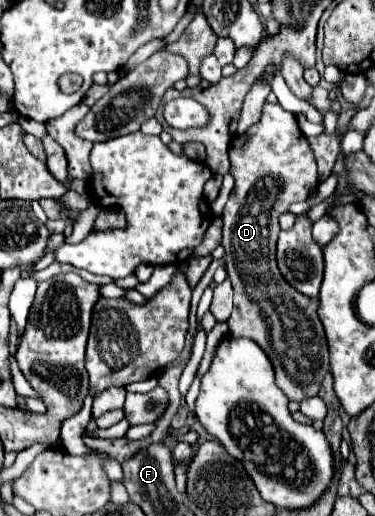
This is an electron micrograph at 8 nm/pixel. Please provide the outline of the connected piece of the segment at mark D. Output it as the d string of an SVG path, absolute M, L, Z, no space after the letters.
M266 104L262 120L234 138L230 174L236 186L220 214L226 272L234 288L234 312L228 320L230 336L254 340L270 358L278 388L284 390L288 400L300 402L318 394L330 366L324 328L316 312L318 300L292 288L276 266L278 216L292 202L306 200L318 182L316 158L298 130L296 116L280 104Z

